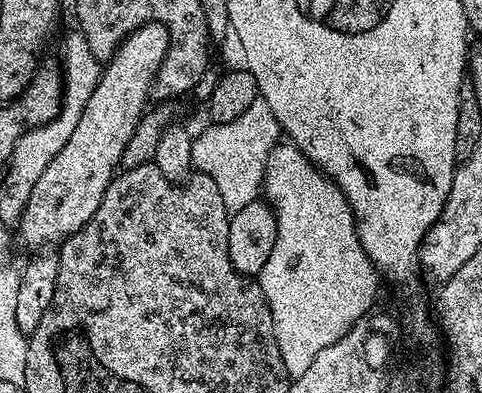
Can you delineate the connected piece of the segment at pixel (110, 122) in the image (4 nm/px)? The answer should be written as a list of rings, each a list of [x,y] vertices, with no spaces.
[[[143,24],[122,41],[103,65],[98,86],[94,86],[94,94],[90,94],[90,102],[86,102],[78,126],[74,126],[66,146],[54,154],[50,166],[42,170],[30,194],[30,202],[26,202],[26,210],[22,210],[18,231],[26,247],[44,250],[59,245],[94,218],[94,210],[98,210],[106,186],[110,186],[120,168],[122,150],[126,150],[130,134],[134,134],[149,107],[152,85],[167,53],[168,27]]]

